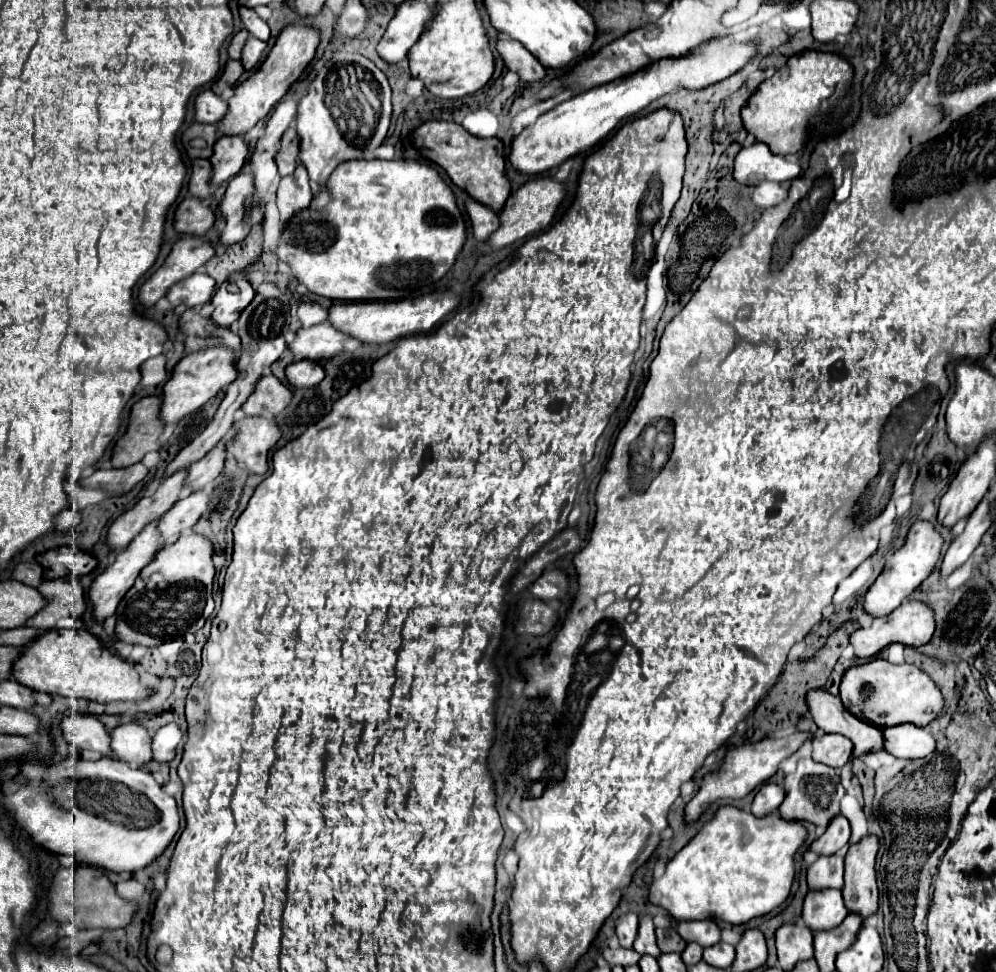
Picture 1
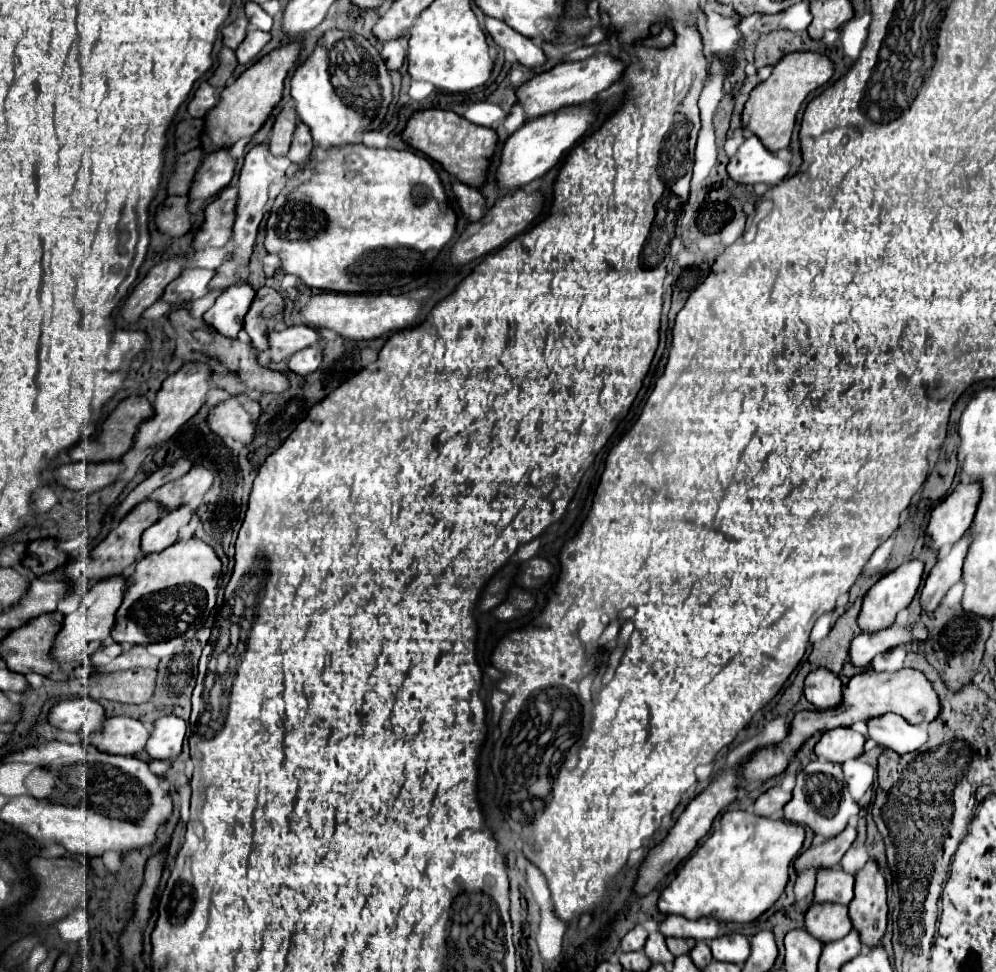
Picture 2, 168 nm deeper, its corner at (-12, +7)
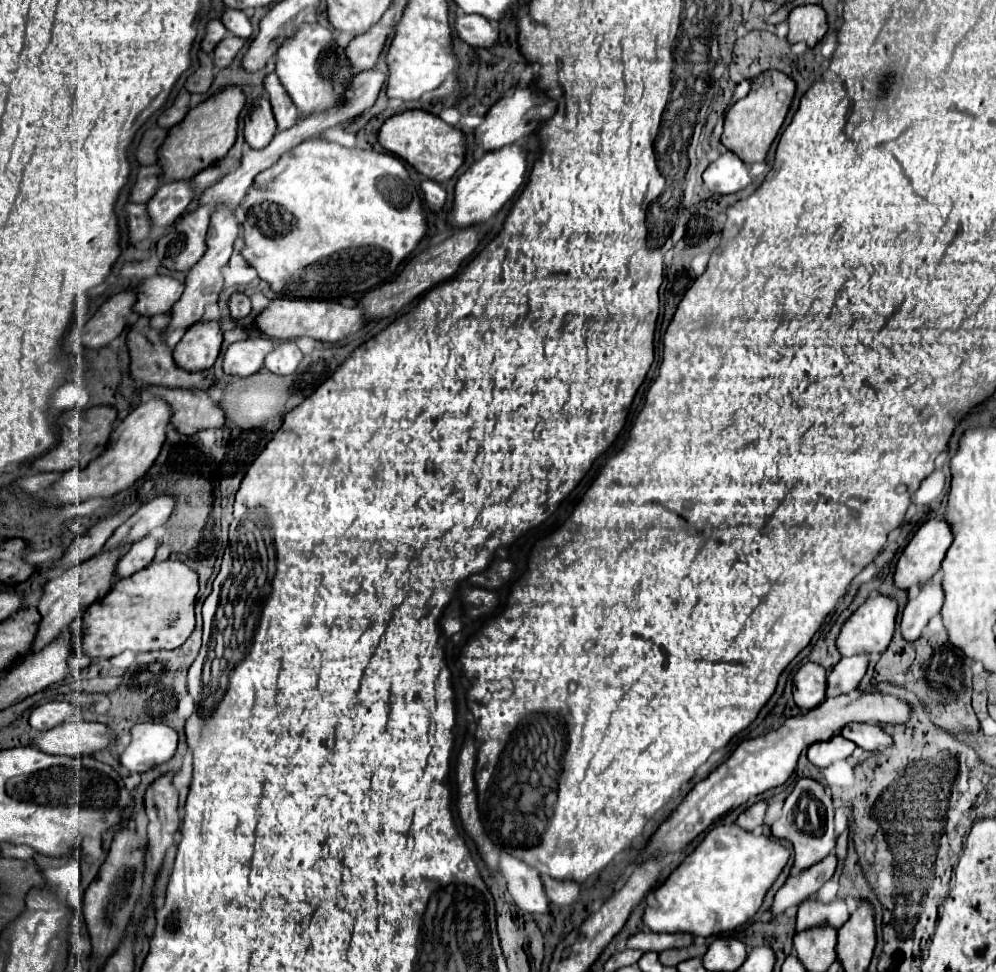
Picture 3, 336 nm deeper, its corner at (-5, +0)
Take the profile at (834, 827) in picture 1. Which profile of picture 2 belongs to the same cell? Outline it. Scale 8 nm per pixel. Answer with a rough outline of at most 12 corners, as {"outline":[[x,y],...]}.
{"outline":[[856,822],[804,850],[794,868],[836,866],[856,838]]}

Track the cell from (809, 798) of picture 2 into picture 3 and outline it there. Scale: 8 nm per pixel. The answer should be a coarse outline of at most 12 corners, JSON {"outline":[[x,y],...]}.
{"outline":[[813,779],[785,799],[775,839],[803,871],[835,849],[833,805]]}

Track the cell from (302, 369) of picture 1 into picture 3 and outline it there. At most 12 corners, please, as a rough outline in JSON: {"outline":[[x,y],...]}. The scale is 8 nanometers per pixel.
{"outline":[[295,341],[277,343],[265,367],[277,375],[297,369],[303,353]]}

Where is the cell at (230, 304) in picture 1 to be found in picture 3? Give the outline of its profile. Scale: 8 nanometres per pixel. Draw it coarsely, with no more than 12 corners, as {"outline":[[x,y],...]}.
{"outline":[[217,321],[195,323],[173,349],[187,371],[213,367],[223,343]]}

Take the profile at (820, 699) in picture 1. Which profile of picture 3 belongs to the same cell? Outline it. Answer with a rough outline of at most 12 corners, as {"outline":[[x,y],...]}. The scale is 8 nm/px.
{"outline":[[805,663],[793,677],[797,707],[813,709],[825,699],[827,673]]}

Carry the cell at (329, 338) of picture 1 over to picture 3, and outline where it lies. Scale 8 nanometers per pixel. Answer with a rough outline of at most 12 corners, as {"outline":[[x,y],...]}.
{"outline":[[249,337],[227,347],[223,373],[253,375],[273,349],[267,337]]}

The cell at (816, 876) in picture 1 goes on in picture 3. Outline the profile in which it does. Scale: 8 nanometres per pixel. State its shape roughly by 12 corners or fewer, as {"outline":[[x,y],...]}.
{"outline":[[805,901],[797,931],[831,925],[839,929],[849,911],[845,901]]}

